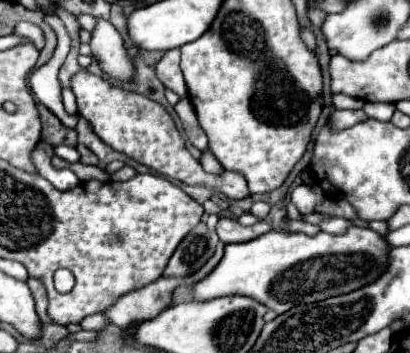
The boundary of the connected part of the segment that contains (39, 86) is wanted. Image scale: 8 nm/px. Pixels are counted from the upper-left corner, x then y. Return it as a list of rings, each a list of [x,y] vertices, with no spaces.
[[[46,16],[46,22],[58,34],[58,46],[56,46],[56,52],[54,52],[52,60],[46,62],[42,68],[38,68],[30,76],[30,86],[32,86],[32,92],[38,98],[38,102],[42,102],[46,108],[50,108],[60,118],[60,122],[64,126],[76,128],[78,116],[76,114],[68,114],[64,110],[62,94],[60,94],[60,82],[58,82],[58,70],[64,64],[66,54],[70,50],[70,38],[68,38],[68,34],[64,30],[64,24],[60,22],[58,16]]]

